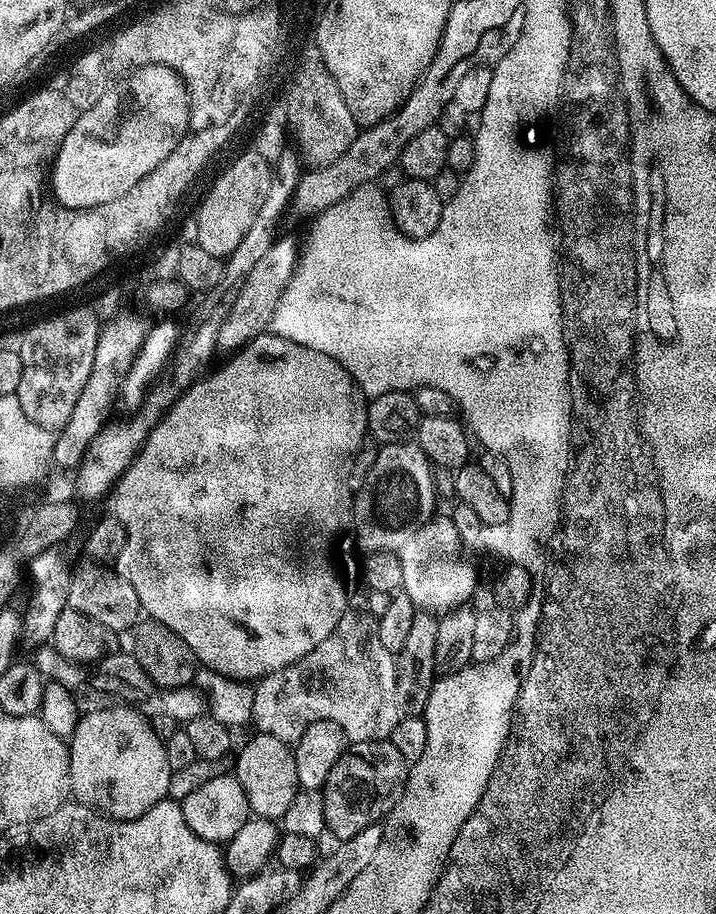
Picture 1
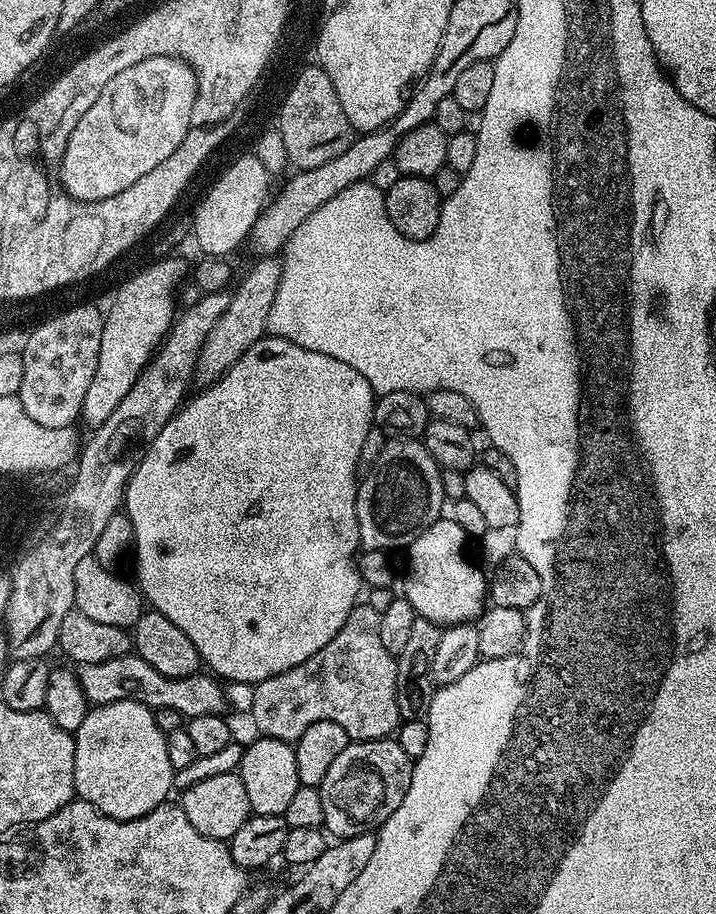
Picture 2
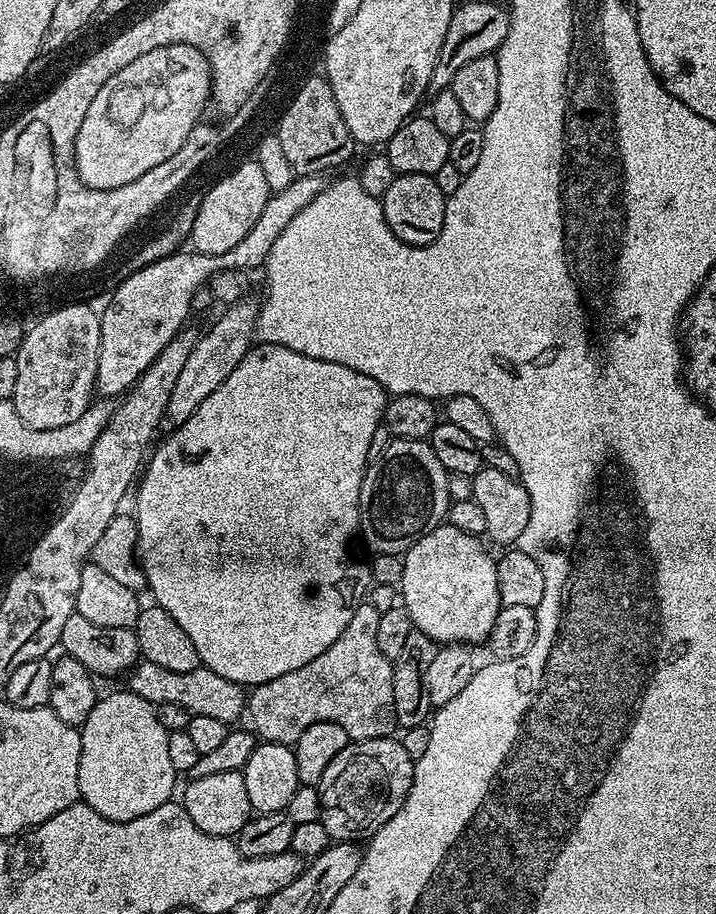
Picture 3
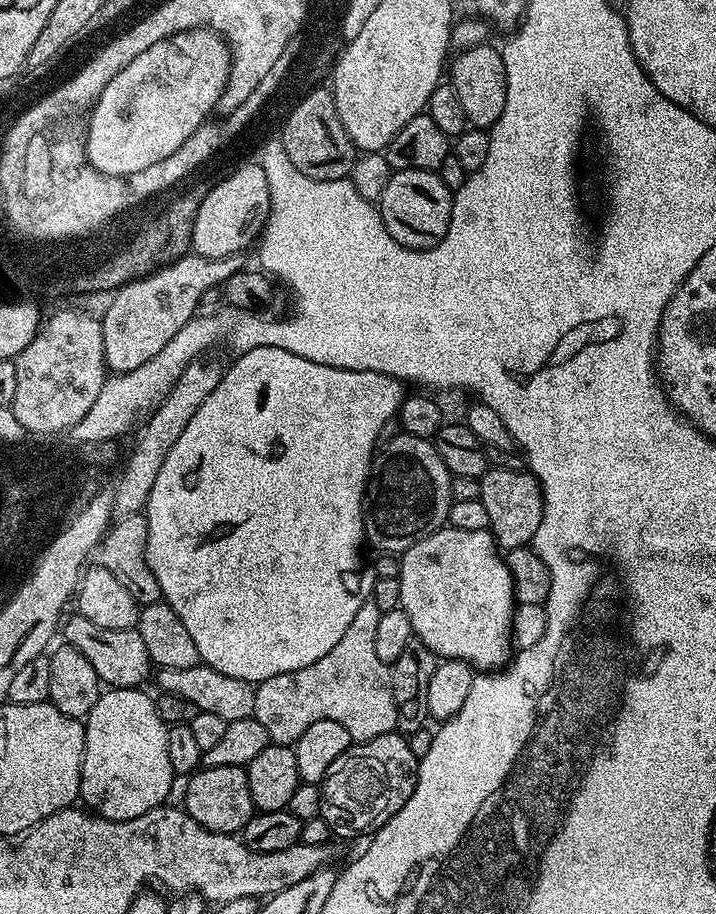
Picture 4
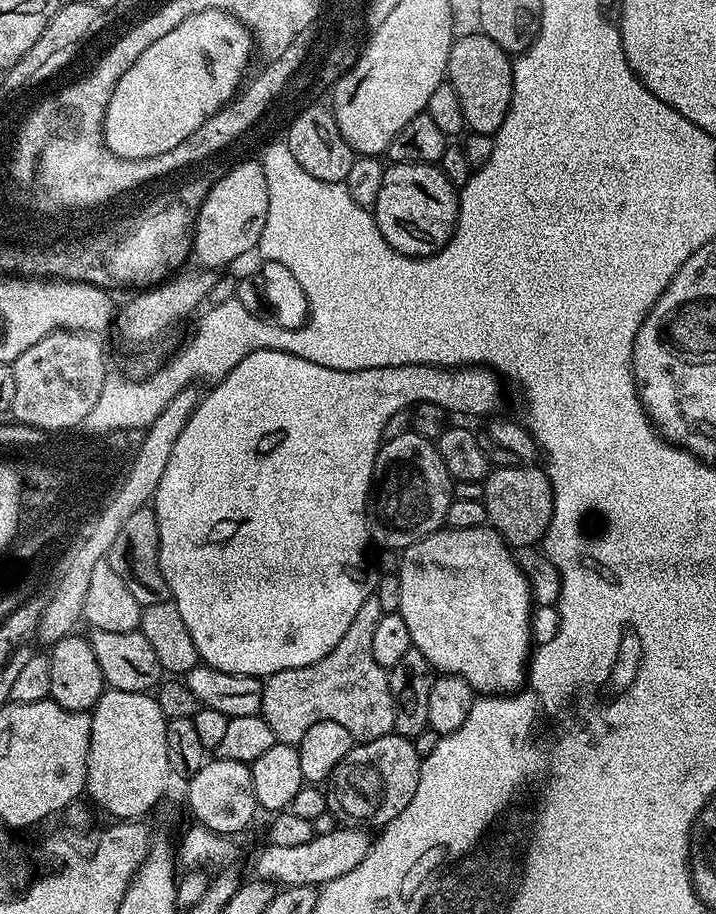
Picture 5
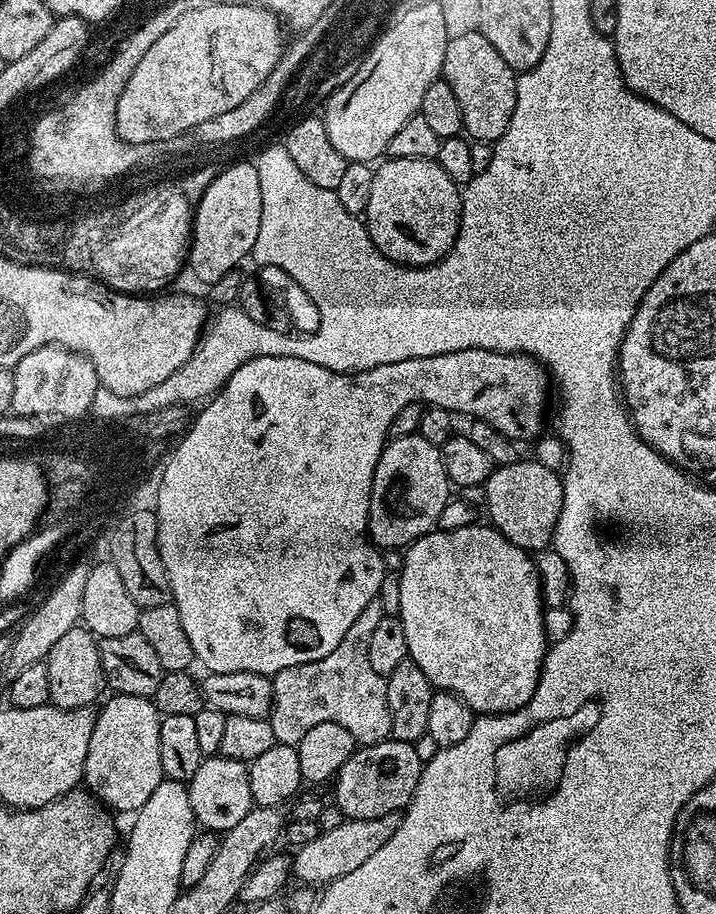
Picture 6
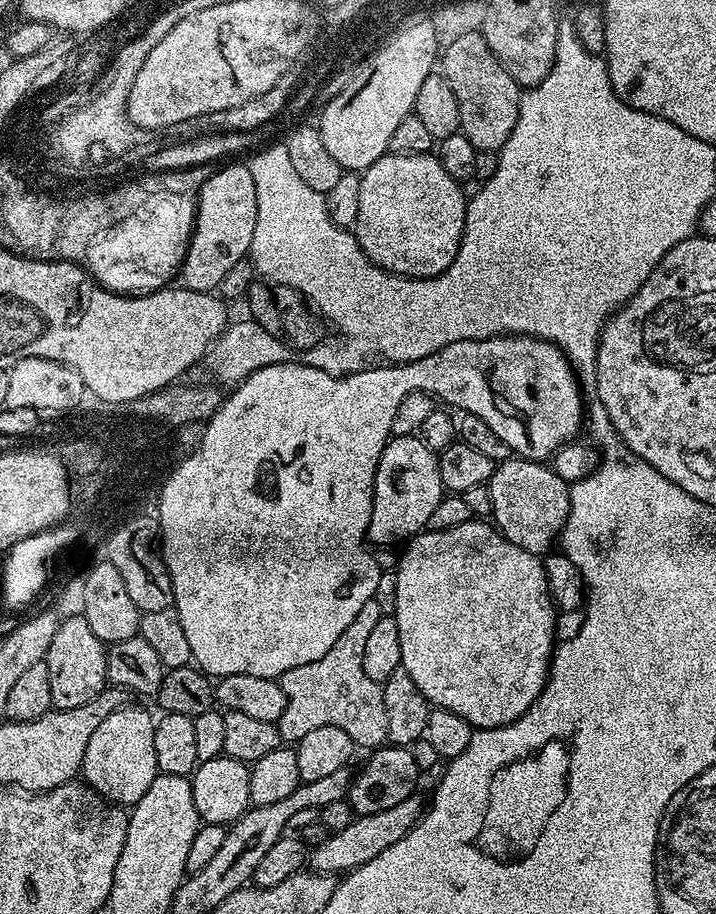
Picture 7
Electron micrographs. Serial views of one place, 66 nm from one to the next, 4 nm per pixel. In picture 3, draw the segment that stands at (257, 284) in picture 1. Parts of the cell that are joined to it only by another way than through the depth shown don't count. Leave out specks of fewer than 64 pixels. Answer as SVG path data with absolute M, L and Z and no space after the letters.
M245 298L237 304L227 305L221 312L224 313L213 322L212 329L197 339L194 350L190 350L190 358L186 358L186 366L182 366L178 374L178 382L174 382L170 402L166 402L164 411L165 429L182 426L182 422L186 422L186 418L190 418L190 414L194 414L194 410L198 410L198 406L202 406L202 402L210 398L210 394L214 394L214 390L218 390L226 378L230 378L238 362L242 362L249 348L253 347L260 304L252 301L252 298Z

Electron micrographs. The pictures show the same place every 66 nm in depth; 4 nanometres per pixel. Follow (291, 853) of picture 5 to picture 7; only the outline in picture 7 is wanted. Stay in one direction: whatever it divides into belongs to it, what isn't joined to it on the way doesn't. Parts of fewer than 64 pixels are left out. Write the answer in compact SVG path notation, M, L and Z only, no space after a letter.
M419 795L405 798L402 802L397 802L393 808L381 810L379 814L366 814L365 816L356 816L350 822L350 826L346 829L338 829L333 831L327 838L326 842L315 845L310 852L310 864L315 871L327 872L329 874L347 874L356 868L362 867L366 862L370 862L370 858L378 858L378 854L382 854L382 850L390 850L390 846L394 846L394 842L398 842L402 838L406 838L406 834L410 829L420 822L420 817L426 811L425 801L420 801Z

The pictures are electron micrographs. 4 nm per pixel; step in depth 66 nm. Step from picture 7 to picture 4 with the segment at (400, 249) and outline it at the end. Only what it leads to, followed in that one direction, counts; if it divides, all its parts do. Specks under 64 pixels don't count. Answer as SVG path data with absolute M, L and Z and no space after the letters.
M426 170L393 171L386 190L382 190L378 207L390 234L404 248L433 248L446 234L452 217L453 189L442 182L436 172Z

